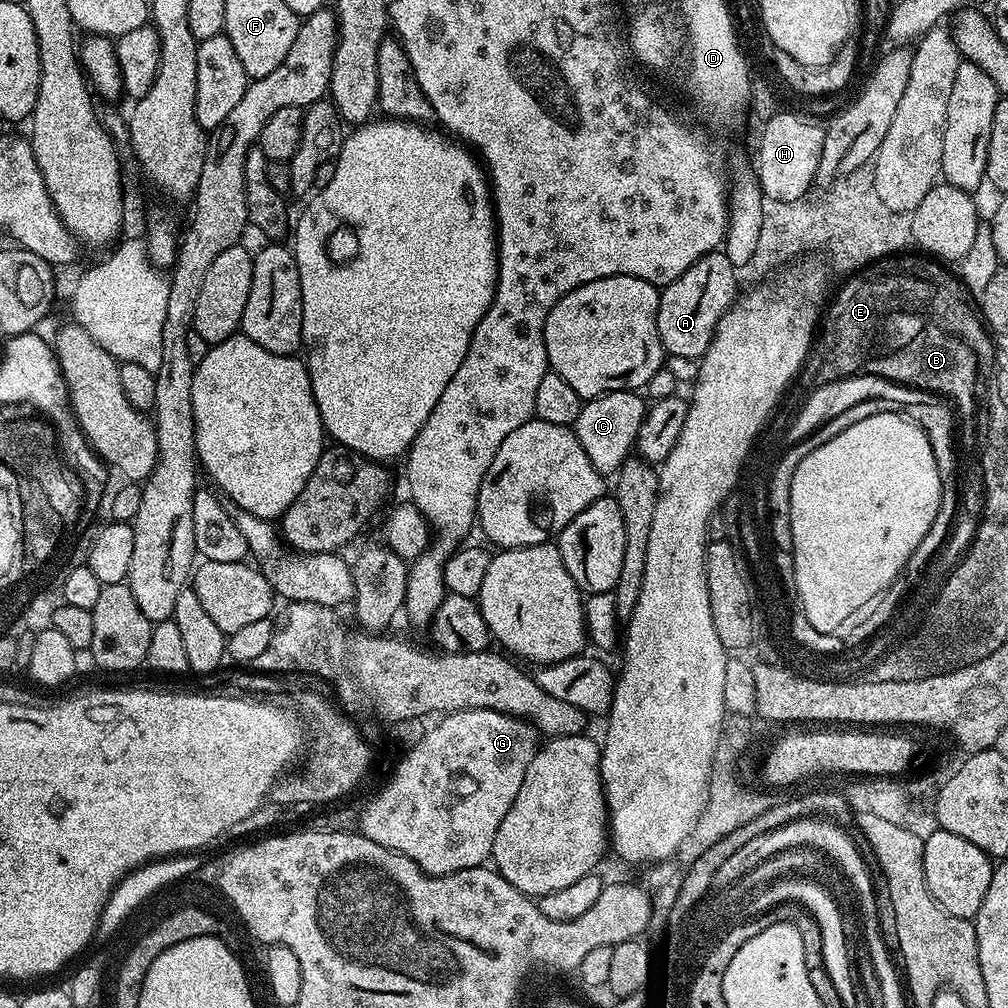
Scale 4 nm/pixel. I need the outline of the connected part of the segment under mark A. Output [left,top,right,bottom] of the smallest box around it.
[658,250,737,362]

